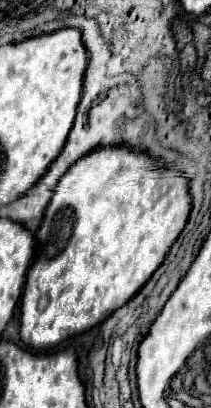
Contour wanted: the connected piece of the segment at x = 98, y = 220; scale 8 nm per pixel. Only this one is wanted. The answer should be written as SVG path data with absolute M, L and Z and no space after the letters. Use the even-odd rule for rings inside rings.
M106 146L72 164L68 174L56 184L52 202L36 232L36 252L20 302L20 336L24 344L34 348L56 346L68 336L94 328L124 306L162 264L170 246L184 230L190 208L188 180L178 172L162 170L144 152L126 146Z

